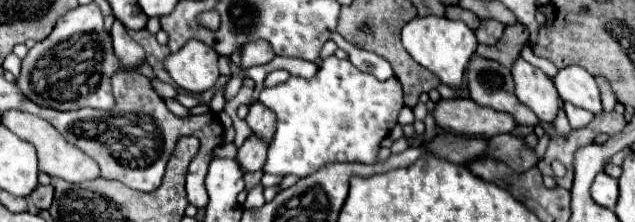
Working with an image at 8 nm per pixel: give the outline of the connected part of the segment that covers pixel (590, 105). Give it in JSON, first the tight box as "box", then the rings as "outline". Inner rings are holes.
{"box":[554,65,602,113],"outline":[[[568,65],[556,73],[554,85],[558,89],[558,95],[564,101],[570,101],[582,109],[588,109],[590,113],[602,111],[600,91],[596,89],[594,77],[586,69],[578,65]]]}

